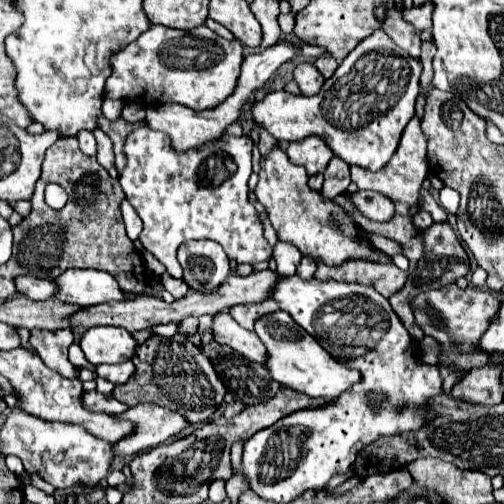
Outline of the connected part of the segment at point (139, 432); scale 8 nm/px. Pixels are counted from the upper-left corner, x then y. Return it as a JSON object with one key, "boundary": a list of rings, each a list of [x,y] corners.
{"boundary":[[[140,403],[126,413],[118,415],[118,419],[134,421],[136,429],[130,437],[124,437],[122,441],[114,443],[114,453],[116,455],[138,455],[142,451],[154,449],[168,439],[176,437],[186,429],[190,423],[174,413],[172,409],[162,409],[160,405],[150,405],[150,403]]]}

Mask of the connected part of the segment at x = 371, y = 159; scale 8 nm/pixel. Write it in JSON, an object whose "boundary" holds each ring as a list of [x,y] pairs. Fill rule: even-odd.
{"boundary":[[[376,29],[370,37],[362,39],[348,53],[348,57],[338,65],[336,73],[330,79],[326,79],[318,95],[306,97],[292,95],[288,91],[272,91],[262,101],[252,101],[248,113],[252,121],[258,127],[264,127],[278,143],[290,143],[300,141],[308,135],[320,135],[334,151],[334,155],[344,159],[348,165],[360,165],[370,171],[378,171],[394,155],[404,127],[414,117],[414,103],[420,93],[420,73],[420,61],[414,61],[414,57],[410,57],[404,49],[398,49],[398,45],[382,29]]]}

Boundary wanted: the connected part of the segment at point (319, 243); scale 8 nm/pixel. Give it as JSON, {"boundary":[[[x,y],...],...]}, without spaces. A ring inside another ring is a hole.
{"boundary":[[[276,145],[268,155],[262,157],[260,163],[260,181],[256,185],[256,197],[266,207],[272,227],[280,241],[298,247],[298,251],[314,261],[324,261],[326,265],[340,265],[346,259],[374,259],[380,263],[390,263],[390,257],[372,249],[366,241],[358,239],[358,225],[346,217],[342,207],[334,201],[324,201],[320,193],[308,187],[308,173],[304,167],[296,167],[286,157],[286,151]]]}

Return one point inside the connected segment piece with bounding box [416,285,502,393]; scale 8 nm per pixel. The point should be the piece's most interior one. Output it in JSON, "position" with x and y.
{"position":[456,318]}

